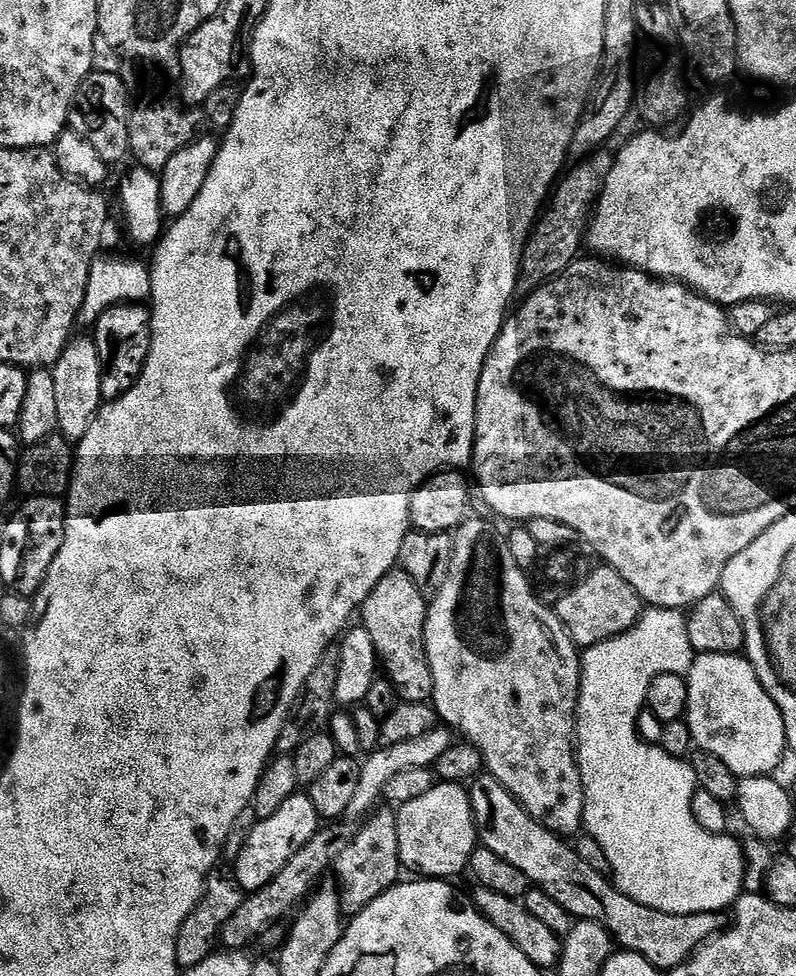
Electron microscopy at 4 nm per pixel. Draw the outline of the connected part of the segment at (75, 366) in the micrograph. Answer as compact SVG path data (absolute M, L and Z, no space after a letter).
M80 335L69 340L55 364L51 365L54 386L58 390L58 432L69 442L86 438L86 430L90 430L90 422L94 422L100 413L104 400L102 358L98 354L98 346L91 335Z

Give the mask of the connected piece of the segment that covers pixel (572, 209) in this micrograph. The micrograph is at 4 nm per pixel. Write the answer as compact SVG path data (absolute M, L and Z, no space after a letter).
M608 150L597 151L572 166L576 168L569 167L561 175L551 193L550 203L543 209L542 215L537 219L536 227L532 229L524 244L516 283L517 297L523 298L538 290L547 280L553 280L558 274L566 271L581 255L580 247L582 249L585 247L588 225L598 193L614 159L613 153L606 151Z

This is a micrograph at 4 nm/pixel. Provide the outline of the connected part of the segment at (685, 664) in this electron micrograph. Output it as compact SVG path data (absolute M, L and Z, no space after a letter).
M649 607L647 611L641 615L640 621L633 628L626 630L622 634L618 634L614 638L610 638L606 642L598 642L594 646L583 649L580 657L580 711L578 713L578 723L576 726L576 765L580 767L580 777L582 778L582 786L584 787L584 828L594 839L600 843L600 848L604 851L604 856L608 859L608 864L612 867L610 871L611 879L622 894L626 894L630 898L634 898L634 902L638 902L642 906L650 906L650 910L662 910L666 914L702 914L703 912L723 913L724 908L731 909L736 901L740 899L743 892L749 895L757 895L764 890L765 880L768 877L770 866L775 860L775 853L772 852L771 843L760 837L747 837L744 844L744 852L740 849L738 841L732 837L732 834L723 836L715 836L706 830L702 830L702 826L698 826L698 822L694 822L694 814L692 813L692 799L698 787L695 770L687 759L679 756L671 756L666 754L659 743L652 742L647 744L640 737L640 732L636 729L636 723L640 720L640 711L645 711L648 702L648 691L650 690L650 682L654 682L654 678L658 674L678 674L684 676L696 660L698 653L693 650L690 644L690 634L688 633L688 617L679 608L654 608Z

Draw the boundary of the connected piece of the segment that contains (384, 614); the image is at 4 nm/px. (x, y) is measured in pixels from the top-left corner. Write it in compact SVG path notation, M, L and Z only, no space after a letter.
M397 566L370 590L370 598L366 598L364 607L358 616L362 626L370 634L374 642L374 650L382 664L382 672L387 683L392 685L397 697L403 702L429 703L434 690L434 674L430 670L430 662L426 654L426 618L428 617L429 597L425 596L418 586L414 586L414 578Z

